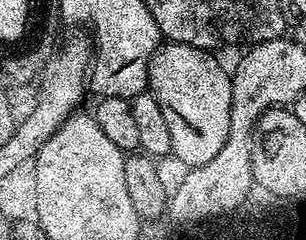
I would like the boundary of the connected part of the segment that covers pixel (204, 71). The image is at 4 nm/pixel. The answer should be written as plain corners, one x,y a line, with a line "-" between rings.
168,44
157,50
148,68
148,85
151,93
160,102
162,116
170,126
172,154
186,163
189,168
206,164
218,156
218,148
224,146
230,128
230,104
232,103
232,83
229,75
216,62
211,62
207,53
192,49
191,46

